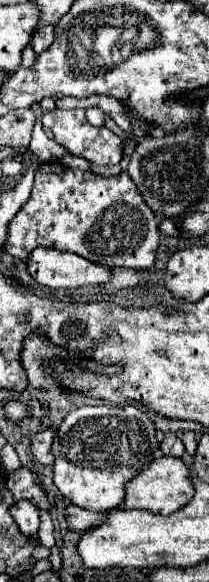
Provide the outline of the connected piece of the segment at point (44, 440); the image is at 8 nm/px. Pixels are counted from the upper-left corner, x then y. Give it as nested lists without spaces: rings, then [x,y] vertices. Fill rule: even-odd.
[[[46,428],[38,434],[34,434],[34,438],[32,438],[34,458],[44,466],[52,466],[52,440],[54,438],[56,438],[56,428]]]

